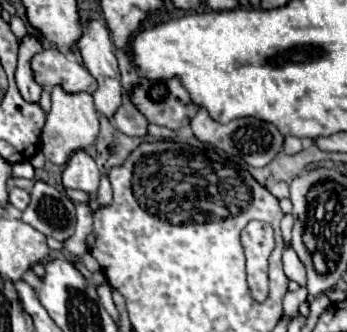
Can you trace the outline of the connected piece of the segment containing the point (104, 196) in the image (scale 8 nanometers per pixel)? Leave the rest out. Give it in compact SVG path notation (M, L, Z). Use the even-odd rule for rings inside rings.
M102 176L100 188L98 188L98 198L90 202L90 208L96 210L98 206L106 206L106 204L110 204L110 198L112 198L112 188L109 179L106 176Z

